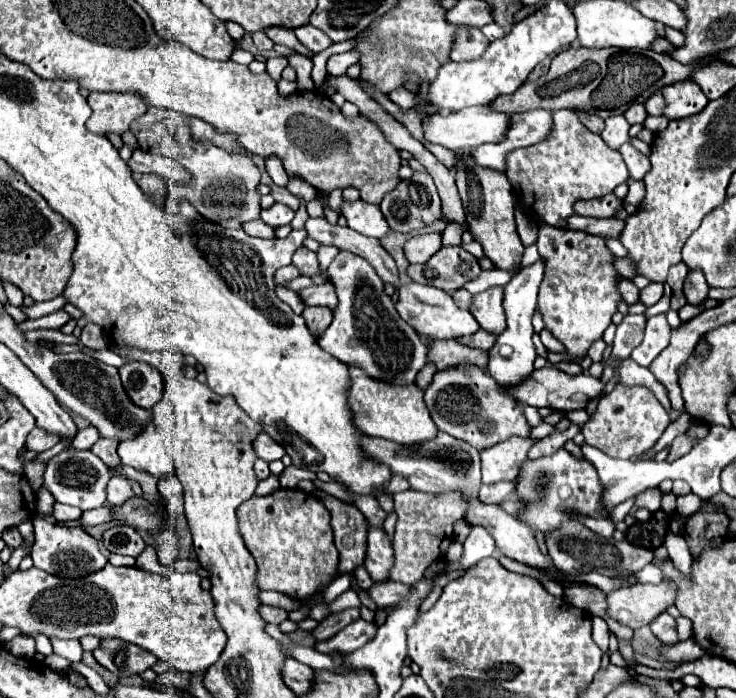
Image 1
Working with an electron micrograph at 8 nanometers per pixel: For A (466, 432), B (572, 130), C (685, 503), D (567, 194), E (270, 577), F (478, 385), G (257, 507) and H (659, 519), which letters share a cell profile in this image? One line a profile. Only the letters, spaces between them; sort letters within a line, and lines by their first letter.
A F
B D
C
E G
H

